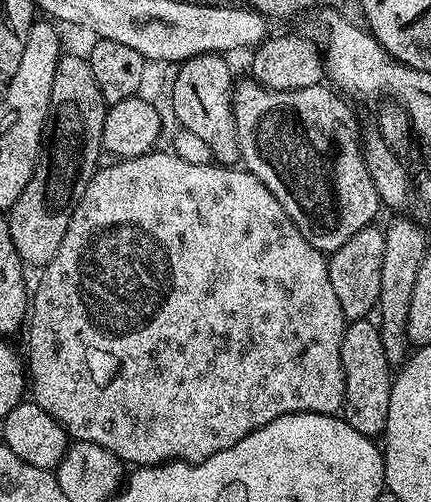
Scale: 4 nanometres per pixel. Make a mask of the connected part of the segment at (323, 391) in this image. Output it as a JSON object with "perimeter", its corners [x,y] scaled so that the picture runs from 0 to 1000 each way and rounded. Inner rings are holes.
{"perimeter":[[[350,301],[325,309],[323,313],[295,313],[290,317],[267,319],[265,329],[239,327],[227,343],[204,365],[204,373],[195,380],[195,388],[186,396],[186,404],[176,412],[176,420],[167,428],[162,442],[176,452],[200,452],[200,456],[181,456],[167,460],[162,472],[148,472],[148,484],[162,484],[153,496],[158,512],[176,512],[172,520],[158,516],[158,524],[167,524],[162,536],[172,536],[172,552],[162,556],[158,568],[139,568],[148,572],[144,584],[144,612],[102,612],[93,604],[93,612],[72,606],[65,616],[65,655],[70,647],[70,719],[65,711],[65,735],[72,745],[88,743],[88,767],[97,777],[90,779],[86,797],[93,801],[97,815],[111,819],[111,827],[121,827],[121,835],[130,835],[130,843],[139,843],[153,853],[155,865],[172,878],[202,878],[204,882],[223,882],[232,890],[241,890],[251,898],[260,898],[260,906],[269,906],[285,922],[299,922],[304,928],[327,930],[332,926],[371,926],[390,918],[439,918],[457,922],[483,914],[492,906],[501,906],[501,898],[529,898],[529,890],[538,890],[548,882],[557,882],[557,875],[566,875],[585,859],[594,859],[603,851],[613,851],[622,843],[631,843],[631,835],[650,835],[671,823],[761,823],[782,825],[787,817],[803,805],[803,781],[798,779],[798,731],[789,715],[789,699],[794,697],[794,677],[803,665],[803,649],[807,645],[798,620],[789,620],[789,604],[780,598],[780,580],[770,580],[770,556],[766,554],[766,530],[759,514],[733,492],[724,492],[724,484],[715,484],[715,476],[705,476],[705,468],[696,468],[691,450],[677,444],[677,436],[659,420],[659,412],[650,412],[650,404],[640,396],[640,388],[631,388],[631,380],[622,380],[622,373],[613,373],[613,365],[603,365],[603,357],[594,357],[594,349],[571,343],[561,333],[527,333],[503,325],[483,329],[457,329],[455,325],[427,325],[427,317],[418,317],[401,301],[385,305],[367,305],[369,301]],[[200,576],[209,580],[209,588],[218,592],[218,624],[200,620]],[[111,639],[125,639],[125,659],[135,659],[121,671],[111,671]]]}

